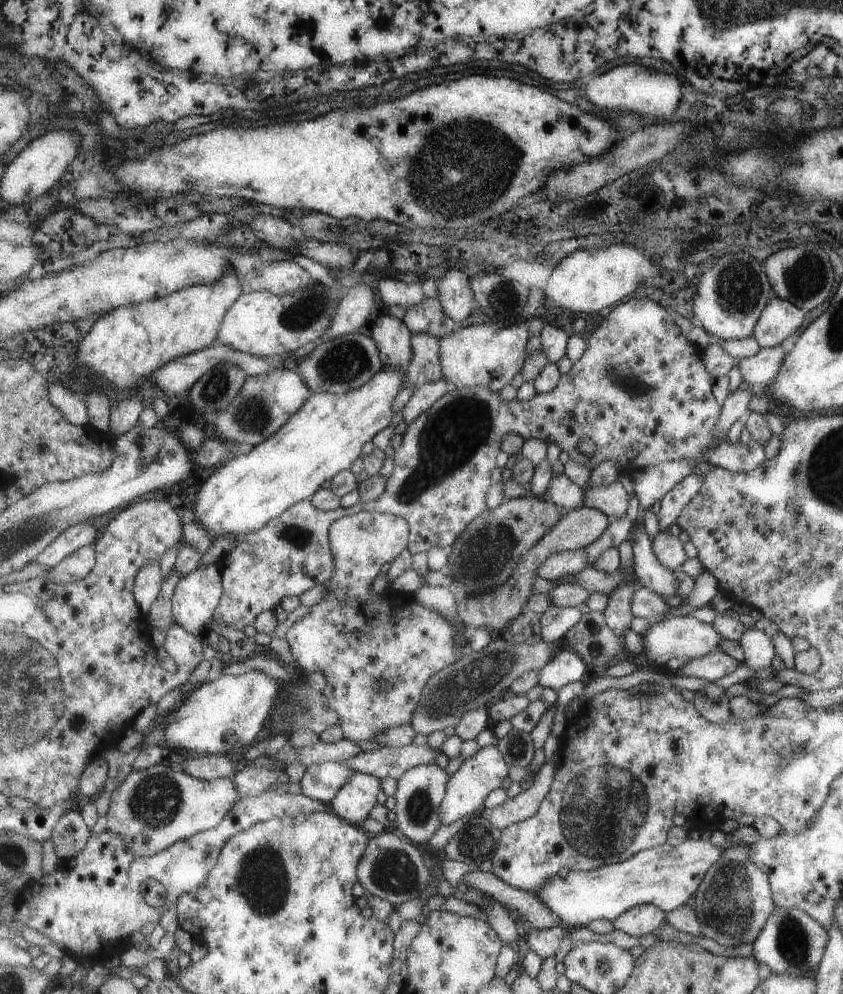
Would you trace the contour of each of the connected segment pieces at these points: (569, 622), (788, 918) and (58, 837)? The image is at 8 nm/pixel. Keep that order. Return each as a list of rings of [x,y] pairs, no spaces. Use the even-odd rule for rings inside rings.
[[[553,605],[543,615],[540,624],[544,640],[551,644],[566,638],[567,632],[581,620],[582,613],[578,607],[558,607]]]
[[[776,907],[764,922],[759,936],[752,942],[752,957],[758,963],[766,964],[771,973],[783,973],[792,977],[813,975],[827,944],[827,930],[813,917],[798,908],[785,910]]]
[[[77,808],[63,813],[53,829],[52,842],[59,861],[72,859],[85,850],[91,838],[91,827]]]

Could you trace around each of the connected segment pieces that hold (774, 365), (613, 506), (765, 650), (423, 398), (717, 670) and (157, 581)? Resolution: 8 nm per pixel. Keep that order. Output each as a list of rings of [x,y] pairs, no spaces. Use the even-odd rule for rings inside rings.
[[[780,344],[759,349],[753,356],[739,362],[742,380],[751,385],[769,385],[775,379],[785,355]]]
[[[614,481],[610,484],[585,486],[584,505],[599,509],[612,520],[620,519],[627,514],[627,490],[619,483]]]
[[[749,627],[739,640],[745,654],[743,663],[753,672],[769,668],[773,657],[771,637],[758,628]]]
[[[445,376],[417,388],[402,412],[406,424],[409,425],[419,418],[434,402],[451,390],[455,390],[455,386],[452,386]]]
[[[713,650],[709,654],[685,663],[679,670],[679,675],[695,676],[695,678],[703,678],[709,683],[731,674],[733,670],[737,670],[741,665],[735,658],[725,654],[720,650]]]
[[[149,563],[142,566],[136,578],[136,601],[146,616],[150,613],[154,600],[159,596],[162,589],[161,566],[159,563]]]

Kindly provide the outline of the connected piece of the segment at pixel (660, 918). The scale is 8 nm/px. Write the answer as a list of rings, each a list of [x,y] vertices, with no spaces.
[[[647,903],[630,908],[614,920],[613,925],[618,930],[638,938],[645,934],[653,934],[654,930],[667,920],[668,913],[654,904]]]

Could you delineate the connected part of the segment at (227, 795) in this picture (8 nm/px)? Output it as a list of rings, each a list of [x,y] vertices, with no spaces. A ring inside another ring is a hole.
[[[164,762],[142,771],[132,770],[113,791],[107,828],[124,836],[136,855],[153,856],[181,839],[215,828],[241,798],[231,777],[204,781]]]

